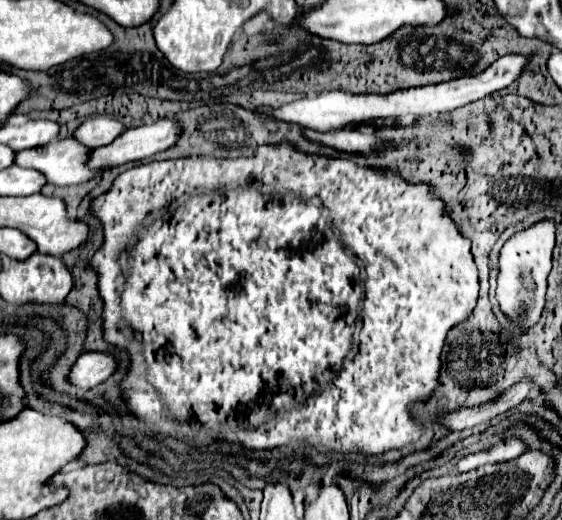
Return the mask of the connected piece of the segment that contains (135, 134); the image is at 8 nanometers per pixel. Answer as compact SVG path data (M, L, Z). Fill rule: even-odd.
M162 118L150 126L138 126L124 130L114 144L92 150L92 168L114 168L124 162L150 158L176 144L180 128L176 120Z

